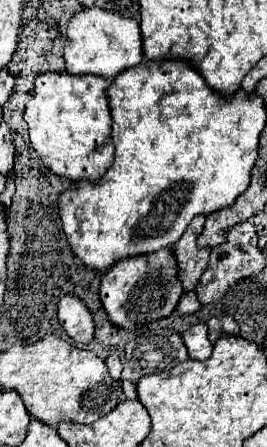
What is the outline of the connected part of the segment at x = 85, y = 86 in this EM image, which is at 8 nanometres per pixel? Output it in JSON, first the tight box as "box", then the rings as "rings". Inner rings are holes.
{"box":[24,71,112,183],"rings":[[[46,71],[36,77],[36,89],[26,103],[24,119],[28,123],[28,137],[42,163],[56,175],[70,179],[72,183],[90,181],[96,183],[112,165],[112,119],[106,99],[106,87],[110,81],[94,75],[68,75],[66,71]]]}

